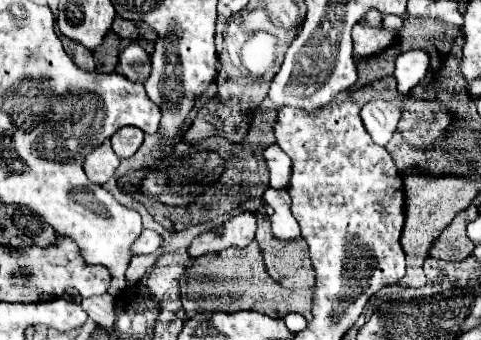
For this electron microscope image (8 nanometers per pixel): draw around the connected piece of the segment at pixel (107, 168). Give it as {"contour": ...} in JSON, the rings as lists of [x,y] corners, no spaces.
{"contour":[[[104,141],[102,147],[94,149],[94,151],[86,157],[86,161],[84,161],[84,171],[86,171],[86,175],[88,175],[88,179],[90,179],[92,183],[104,185],[104,183],[114,175],[114,171],[118,169],[118,165],[120,165],[120,159],[118,159],[116,153],[112,151],[110,143]]]}

